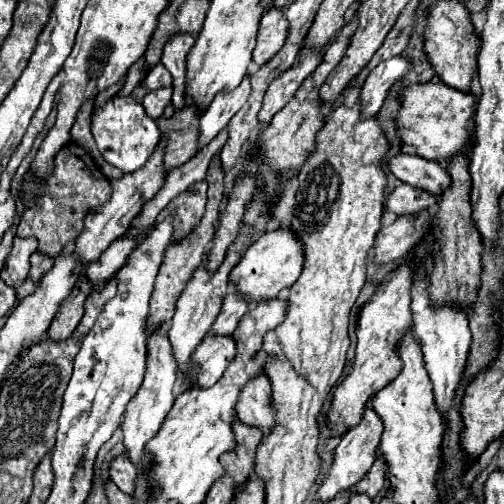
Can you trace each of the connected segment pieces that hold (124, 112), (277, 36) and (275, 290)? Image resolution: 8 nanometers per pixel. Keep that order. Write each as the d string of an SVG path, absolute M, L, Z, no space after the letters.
M114 96L112 100L108 100L106 106L92 116L92 134L104 160L120 168L124 174L142 168L150 154L156 150L162 136L156 120L152 120L146 114L144 106L132 96Z
M270 8L264 12L258 32L258 42L254 48L254 64L264 66L272 56L284 46L284 40L288 38L288 18L284 16L284 10Z
M290 226L276 228L272 232L264 232L256 242L248 246L242 260L230 272L230 280L236 284L236 290L244 294L252 302L260 302L272 296L278 296L284 288L290 288L294 280L300 276L304 266L304 248L296 232Z

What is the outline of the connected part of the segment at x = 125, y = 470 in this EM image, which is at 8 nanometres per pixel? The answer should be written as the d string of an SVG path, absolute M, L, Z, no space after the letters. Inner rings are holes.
M118 456L112 466L110 466L110 480L124 492L124 494L132 494L136 490L136 476L138 470L134 468L134 464L128 460L128 456Z

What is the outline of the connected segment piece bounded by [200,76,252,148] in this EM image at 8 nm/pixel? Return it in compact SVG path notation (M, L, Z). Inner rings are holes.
M246 76L238 88L234 88L232 92L220 92L220 96L216 96L216 100L212 100L212 104L206 108L204 116L200 118L200 148L206 146L232 120L232 116L248 100L250 92L252 92L250 76Z

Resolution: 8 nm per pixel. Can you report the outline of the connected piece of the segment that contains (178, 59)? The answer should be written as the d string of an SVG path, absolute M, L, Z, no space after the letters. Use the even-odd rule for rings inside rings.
M174 36L164 46L164 54L162 54L162 64L168 68L168 72L174 78L172 106L176 112L180 112L188 104L186 102L186 56L192 46L194 46L192 36Z

